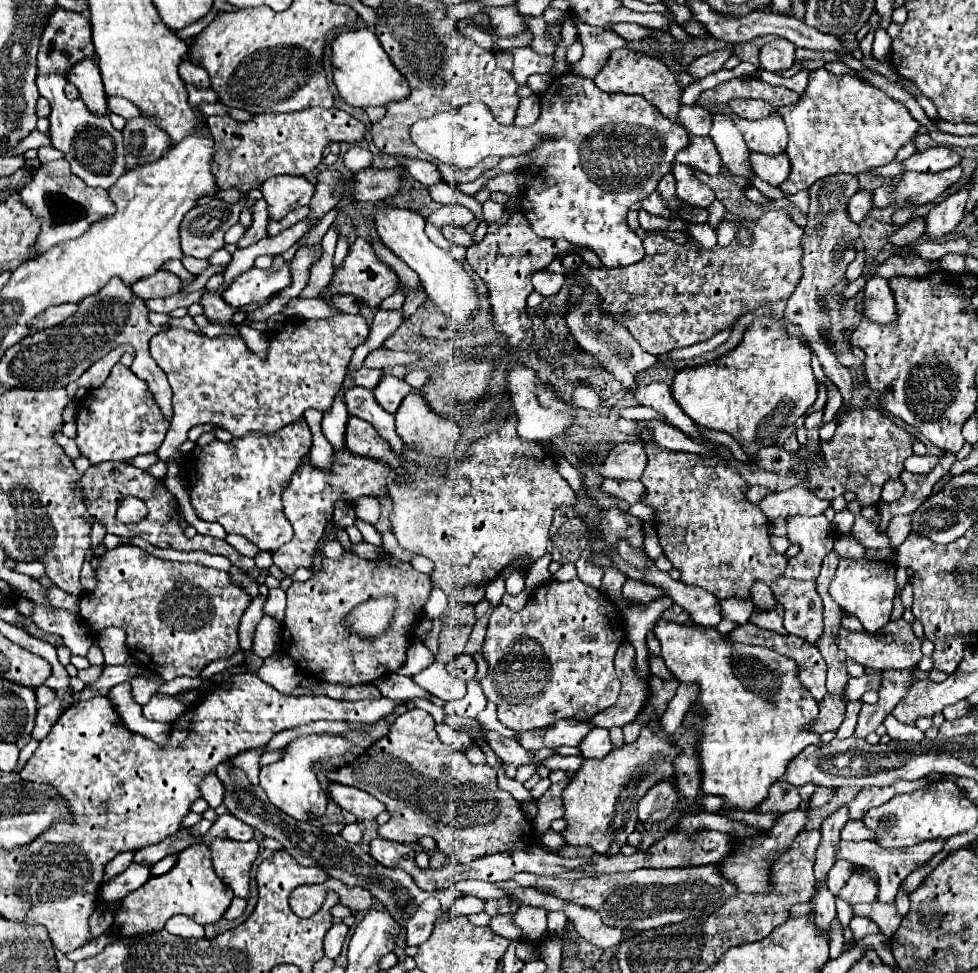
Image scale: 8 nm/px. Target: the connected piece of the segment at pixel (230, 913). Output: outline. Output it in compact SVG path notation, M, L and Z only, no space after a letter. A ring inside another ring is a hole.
M233 896L233 900L231 900L231 906L229 906L229 908L227 908L227 912L225 912L225 918L233 920L233 918L241 916L241 914L243 914L243 910L245 910L245 906L247 906L247 900L245 900L245 898Z

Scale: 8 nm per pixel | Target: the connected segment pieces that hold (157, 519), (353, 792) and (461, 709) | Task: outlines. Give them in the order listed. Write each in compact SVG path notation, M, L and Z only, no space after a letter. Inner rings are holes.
M101 462L101 464L95 464L95 466L89 466L83 474L83 478L75 484L77 486L77 492L83 492L85 496L85 514L83 518L89 522L89 524L103 524L107 532L111 534L117 534L117 536L123 536L123 538L131 538L131 536L139 536L143 538L145 542L157 546L157 548L173 548L173 550L183 550L183 552L191 552L191 550L203 550L207 554L221 554L225 558L231 560L233 566L241 568L241 570L251 570L255 566L253 558L247 558L247 556L241 556L233 546L229 546L225 540L219 540L219 538L211 538L211 536L203 536L203 534L197 534L193 538L187 538L181 524L179 524L179 502L177 498L167 490L165 482L151 476L149 472L133 466L133 464L113 464L113 462ZM125 496L135 496L135 498L141 498L149 510L149 514L145 516L145 520L137 522L137 524L123 524L115 518L115 512L121 504L121 500Z
M331 784L329 794L331 794L333 802L337 802L343 810L355 814L359 820L373 820L385 810L383 802L379 802L371 794L367 794L363 790L357 790L353 786Z
M469 680L467 682L467 694L461 700L457 700L457 702L447 702L445 708L451 714L475 718L485 708L485 704L487 704L487 698L485 698L479 682L477 680Z

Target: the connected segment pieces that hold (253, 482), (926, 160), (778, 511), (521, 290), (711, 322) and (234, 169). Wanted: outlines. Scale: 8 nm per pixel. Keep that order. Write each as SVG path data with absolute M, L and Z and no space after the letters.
M305 420L293 422L285 426L279 432L271 434L259 434L249 432L241 438L233 438L231 442L215 440L207 446L197 446L193 452L185 454L181 460L181 470L185 474L185 480L191 490L191 504L201 520L207 522L219 522L227 532L241 534L247 540L251 540L259 550L275 552L283 544L287 544L293 538L291 522L283 514L283 498L281 492L289 484L295 468L301 462L301 456L309 452L311 448L311 432Z
M935 146L935 148L927 148L923 152L915 152L911 158L907 158L905 162L893 162L887 164L885 170L883 168L875 168L871 170L871 174L877 176L897 176L901 170L915 170L915 172L941 172L941 170L949 170L953 166L957 166L961 162L961 156L955 148L951 146Z
M807 478L799 482L797 486L781 492L769 494L759 508L765 512L765 516L773 522L777 518L787 518L787 516L819 516L823 510L829 506L827 500L819 500L811 490Z
M515 212L505 224L499 226L497 232L489 232L479 244L467 248L469 266L475 272L479 272L479 276L489 286L489 300L491 300L493 316L495 316L495 330L509 336L509 344L507 344L509 348L529 348L533 344L533 340L531 340L531 336L533 336L531 334L531 322L525 316L525 302L527 302L527 296L533 292L533 284L531 284L533 272L537 272L541 268L547 268L549 262L553 262L557 258L557 254L567 254L573 248L575 246L571 242L567 242L567 240L545 240L545 238L539 238L531 230L531 224L525 220L525 216L521 212Z
M773 208L749 228L751 244L747 248L713 248L705 250L695 238L689 236L689 246L679 246L667 236L649 234L643 238L645 258L625 268L591 268L589 262L581 262L575 282L581 288L593 288L601 300L601 314L625 326L639 346L653 354L667 354L669 350L691 346L713 338L729 328L741 316L765 306L775 304L791 296L797 280L801 278L801 226L797 226L787 208Z
M307 108L305 112L281 116L253 116L249 122L235 122L227 116L209 116L207 128L215 140L217 158L213 174L219 188L237 188L239 192L261 188L261 184L279 174L305 176L323 158L323 150L331 142L361 142L367 126L351 114L331 108Z

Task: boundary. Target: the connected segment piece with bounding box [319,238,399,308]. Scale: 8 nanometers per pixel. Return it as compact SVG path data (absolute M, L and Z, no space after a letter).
M357 238L357 240L351 244L351 248L349 248L349 252L347 252L347 256L345 256L345 260L343 260L343 264L341 264L339 268L335 268L331 282L321 290L319 298L333 298L333 296L345 296L345 294L349 294L349 296L353 296L359 304L365 304L367 308L379 308L379 304L381 304L387 296L395 294L397 288L399 288L397 276L393 276L393 272L389 272L389 270L377 260L377 256L375 256L371 244L369 244L365 238Z

